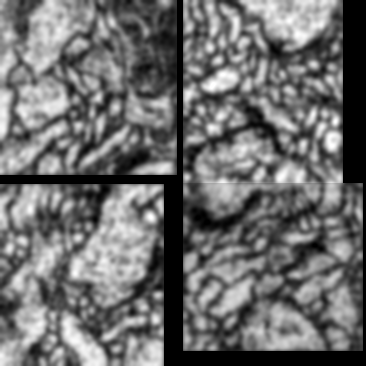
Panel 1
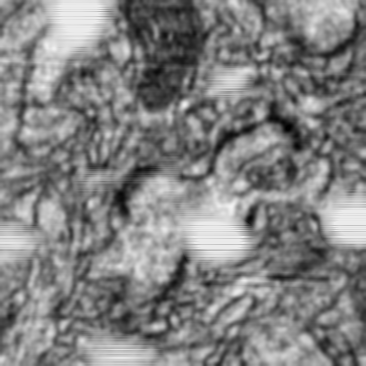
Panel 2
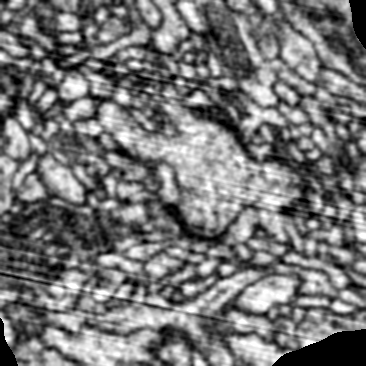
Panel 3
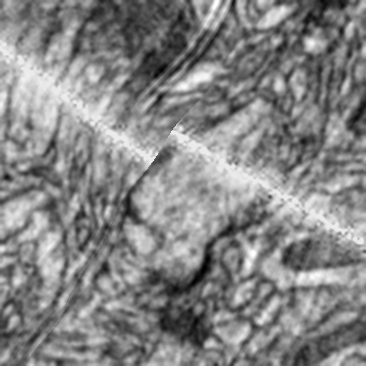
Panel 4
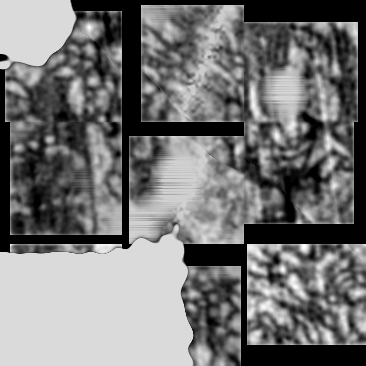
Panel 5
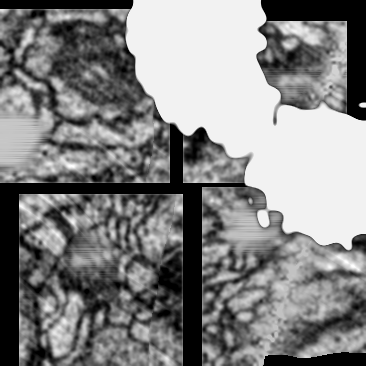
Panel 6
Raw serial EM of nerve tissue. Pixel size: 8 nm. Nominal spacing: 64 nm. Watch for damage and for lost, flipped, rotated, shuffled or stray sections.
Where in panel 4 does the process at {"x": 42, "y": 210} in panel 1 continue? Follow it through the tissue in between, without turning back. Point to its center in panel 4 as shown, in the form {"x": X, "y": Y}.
{"x": 51, "y": 255}

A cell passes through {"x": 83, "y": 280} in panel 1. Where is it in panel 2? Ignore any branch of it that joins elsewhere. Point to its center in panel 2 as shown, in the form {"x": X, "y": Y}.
{"x": 146, "y": 255}

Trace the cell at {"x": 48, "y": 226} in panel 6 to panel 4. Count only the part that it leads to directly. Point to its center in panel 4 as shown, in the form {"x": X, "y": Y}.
{"x": 41, "y": 221}

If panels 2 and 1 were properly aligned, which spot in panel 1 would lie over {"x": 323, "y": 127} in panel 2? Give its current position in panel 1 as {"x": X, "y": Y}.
{"x": 299, "y": 127}

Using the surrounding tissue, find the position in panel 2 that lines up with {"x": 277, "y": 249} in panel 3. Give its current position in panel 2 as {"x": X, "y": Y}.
{"x": 93, "y": 254}

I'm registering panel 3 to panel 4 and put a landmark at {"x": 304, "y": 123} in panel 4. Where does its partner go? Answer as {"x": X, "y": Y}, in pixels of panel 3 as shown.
{"x": 105, "y": 66}

